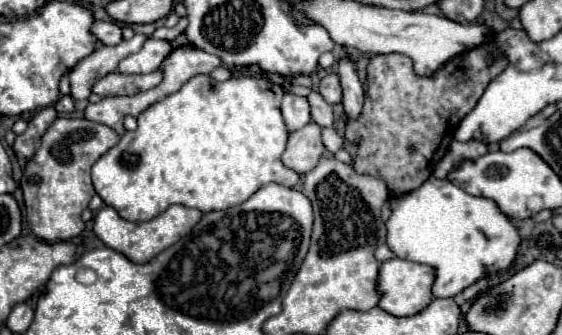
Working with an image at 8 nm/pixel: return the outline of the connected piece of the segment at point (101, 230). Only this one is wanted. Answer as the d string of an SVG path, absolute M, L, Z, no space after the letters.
M102 206L94 218L94 234L112 250L124 254L128 260L132 260L134 264L144 264L148 260L152 260L156 254L160 254L162 250L166 250L168 246L172 246L180 236L188 234L192 230L192 226L202 218L200 210L194 208L186 208L186 206L170 206L168 210L164 210L160 216L148 220L148 222L128 222L124 218L118 216L118 212L110 206Z

